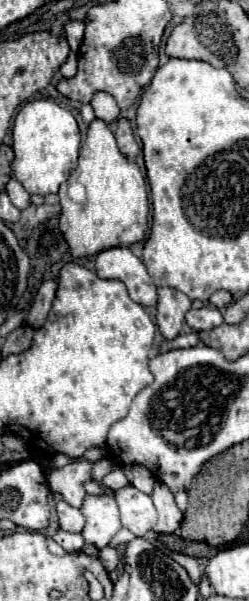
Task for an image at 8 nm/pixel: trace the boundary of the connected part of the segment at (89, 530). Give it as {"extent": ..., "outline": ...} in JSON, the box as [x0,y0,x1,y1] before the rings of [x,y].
{"extent":[81,496,121,550],"outline":[[[87,496],[81,510],[87,518],[87,524],[83,528],[85,544],[91,544],[99,550],[105,548],[121,528],[115,500],[107,496]]]}

